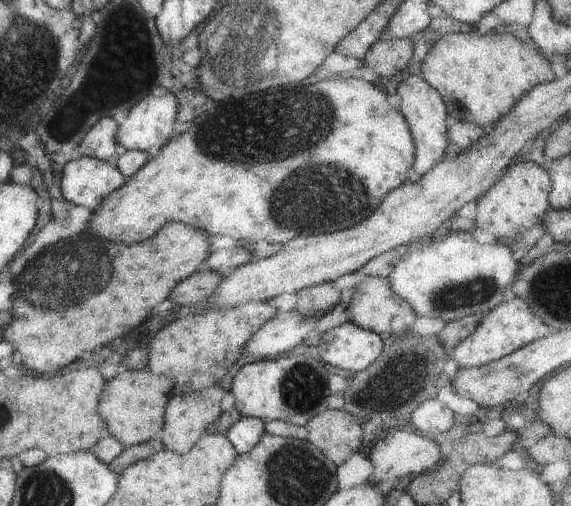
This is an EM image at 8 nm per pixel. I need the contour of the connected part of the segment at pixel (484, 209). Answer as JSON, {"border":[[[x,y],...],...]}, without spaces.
{"border":[[[532,161],[512,163],[498,181],[478,198],[475,206],[474,227],[486,231],[495,239],[512,237],[540,223],[547,206],[550,179],[546,170]]]}

